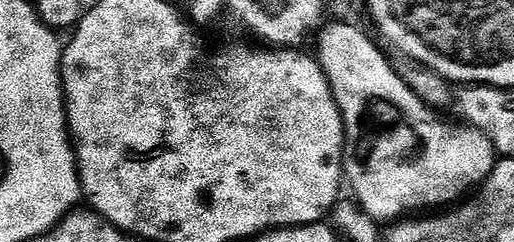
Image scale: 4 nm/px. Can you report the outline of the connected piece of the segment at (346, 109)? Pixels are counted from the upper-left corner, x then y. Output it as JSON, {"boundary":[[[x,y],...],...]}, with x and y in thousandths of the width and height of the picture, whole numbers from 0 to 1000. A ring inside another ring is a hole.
{"boundary":[[[638,95],[617,132],[615,240],[642,339],[650,413],[665,471],[673,537],[669,723],[698,851],[733,913],[774,913],[800,880],[874,860],[936,773],[965,669],[961,591],[924,525],[889,525],[860,492],[868,483],[842,442],[829,442],[825,417],[786,351],[767,293],[765,256],[757,240],[751,248],[749,219],[700,116],[681,95]]]}

